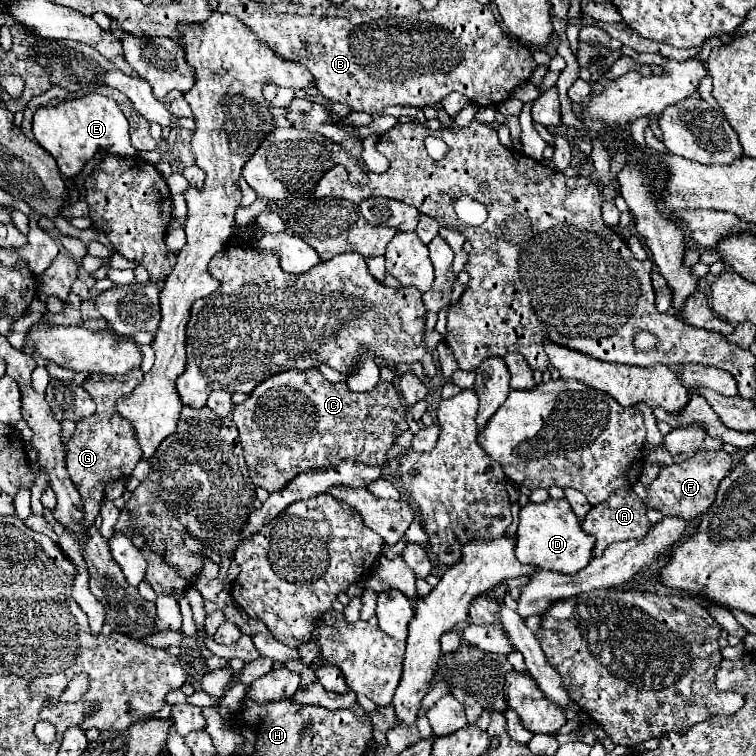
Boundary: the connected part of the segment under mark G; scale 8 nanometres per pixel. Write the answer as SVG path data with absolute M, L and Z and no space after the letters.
M135 368L123 376L97 374L97 376L85 378L85 382L83 382L83 388L97 404L97 412L93 416L77 422L77 430L67 444L67 472L81 494L83 522L87 522L89 528L93 526L93 522L101 510L101 508L97 508L97 504L101 504L105 498L107 482L131 476L133 468L141 460L139 442L135 442L135 430L131 430L131 422L127 422L127 418L119 418L119 412L115 410L115 402L119 398L127 396L141 380L143 380L143 370Z

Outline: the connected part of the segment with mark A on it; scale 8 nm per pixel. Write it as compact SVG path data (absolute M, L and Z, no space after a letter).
M617 490L615 494L611 494L611 498L595 508L591 508L581 524L581 528L595 536L595 548L593 548L593 556L601 556L603 550L611 544L611 542L619 542L619 540L629 540L629 538L635 538L635 540L641 540L649 528L651 528L651 522L647 518L647 506L639 500L639 496L629 490Z

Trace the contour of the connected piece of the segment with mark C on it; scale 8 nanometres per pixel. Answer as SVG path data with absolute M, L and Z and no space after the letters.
M317 368L287 370L263 380L243 404L233 408L231 418L239 430L249 476L255 486L261 486L267 492L281 490L303 470L339 466L343 458L355 458L355 462L363 462L367 466L381 466L387 460L387 452L395 446L395 440L409 428L405 422L405 408L393 384L379 382L375 390L357 394L351 392L345 382L327 382Z

